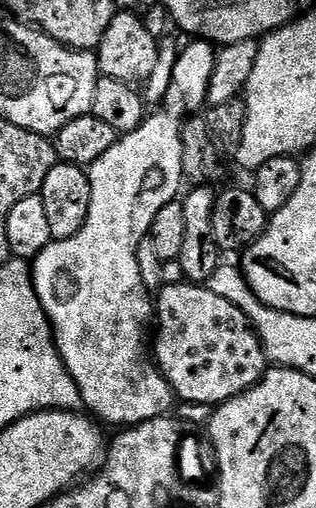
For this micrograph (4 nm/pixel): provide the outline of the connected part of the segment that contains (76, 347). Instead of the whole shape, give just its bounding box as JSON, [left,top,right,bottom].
[33,41,216,429]

